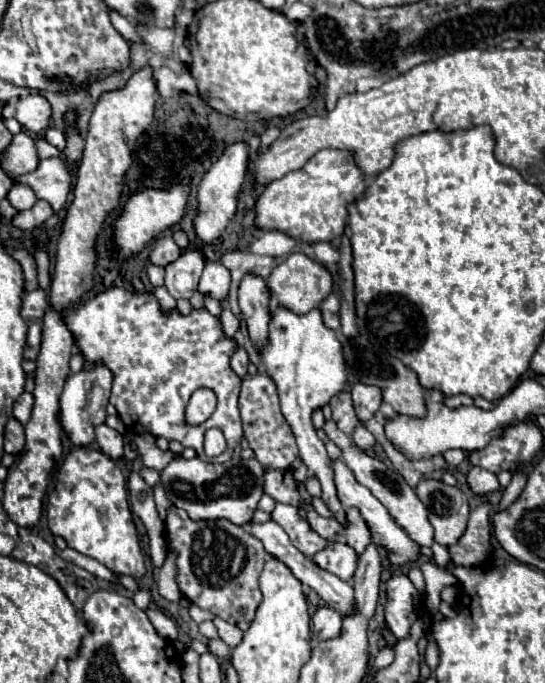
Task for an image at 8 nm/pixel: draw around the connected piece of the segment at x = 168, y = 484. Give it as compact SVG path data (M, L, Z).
M178 455L160 471L160 483L168 499L192 519L228 519L236 525L244 525L252 519L256 503L264 493L264 469L256 459L250 459L248 463L234 459L234 463L214 465L200 461L198 457L184 459Z

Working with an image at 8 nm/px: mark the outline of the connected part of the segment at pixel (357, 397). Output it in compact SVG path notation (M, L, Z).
M354 383L352 401L354 401L356 413L360 415L360 421L364 423L374 415L374 411L378 411L378 407L382 403L382 391L376 385Z

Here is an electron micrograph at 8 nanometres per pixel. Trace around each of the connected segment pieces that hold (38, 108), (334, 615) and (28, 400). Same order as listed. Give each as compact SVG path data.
M28 95L4 107L4 117L14 117L24 129L38 133L50 123L50 105L42 95Z
M320 607L312 617L312 635L314 635L314 641L318 643L340 635L340 627L342 627L342 617L338 611L330 607Z
M22 393L22 395L18 397L18 401L14 403L14 417L16 417L22 425L28 423L30 413L32 413L32 405L34 405L32 393Z

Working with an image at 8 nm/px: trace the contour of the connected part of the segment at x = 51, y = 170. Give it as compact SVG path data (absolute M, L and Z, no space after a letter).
M64 157L44 159L36 171L14 177L14 181L30 185L36 197L48 201L56 213L66 205L68 193L72 189L72 175Z

